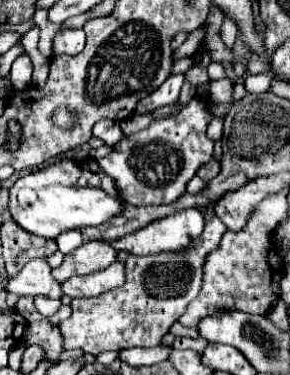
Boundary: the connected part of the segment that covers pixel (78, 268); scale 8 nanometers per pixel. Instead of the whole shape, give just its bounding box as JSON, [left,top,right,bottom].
[53,241,117,281]

